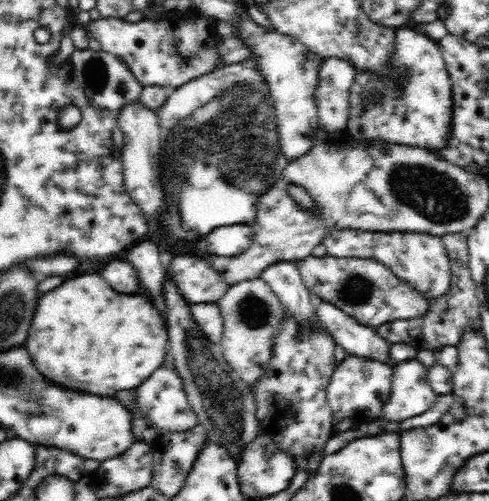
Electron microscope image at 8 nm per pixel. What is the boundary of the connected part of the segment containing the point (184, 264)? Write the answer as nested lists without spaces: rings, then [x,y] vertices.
[[[194,254],[178,256],[171,260],[168,274],[192,304],[220,302],[231,286],[214,266]]]

